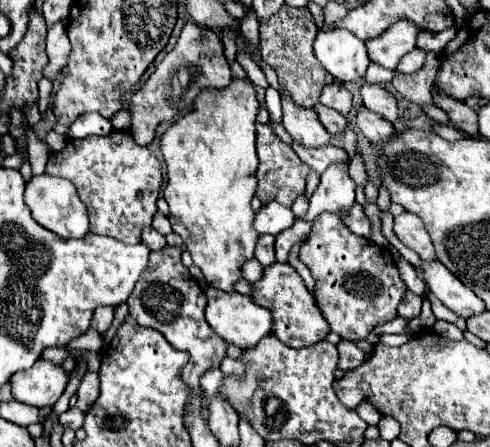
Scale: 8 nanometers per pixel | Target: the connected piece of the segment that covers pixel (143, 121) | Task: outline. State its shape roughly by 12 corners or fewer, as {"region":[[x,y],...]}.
{"region":[[187,23],[173,51],[129,99],[129,133],[191,109],[205,87],[227,87],[221,37]]}

